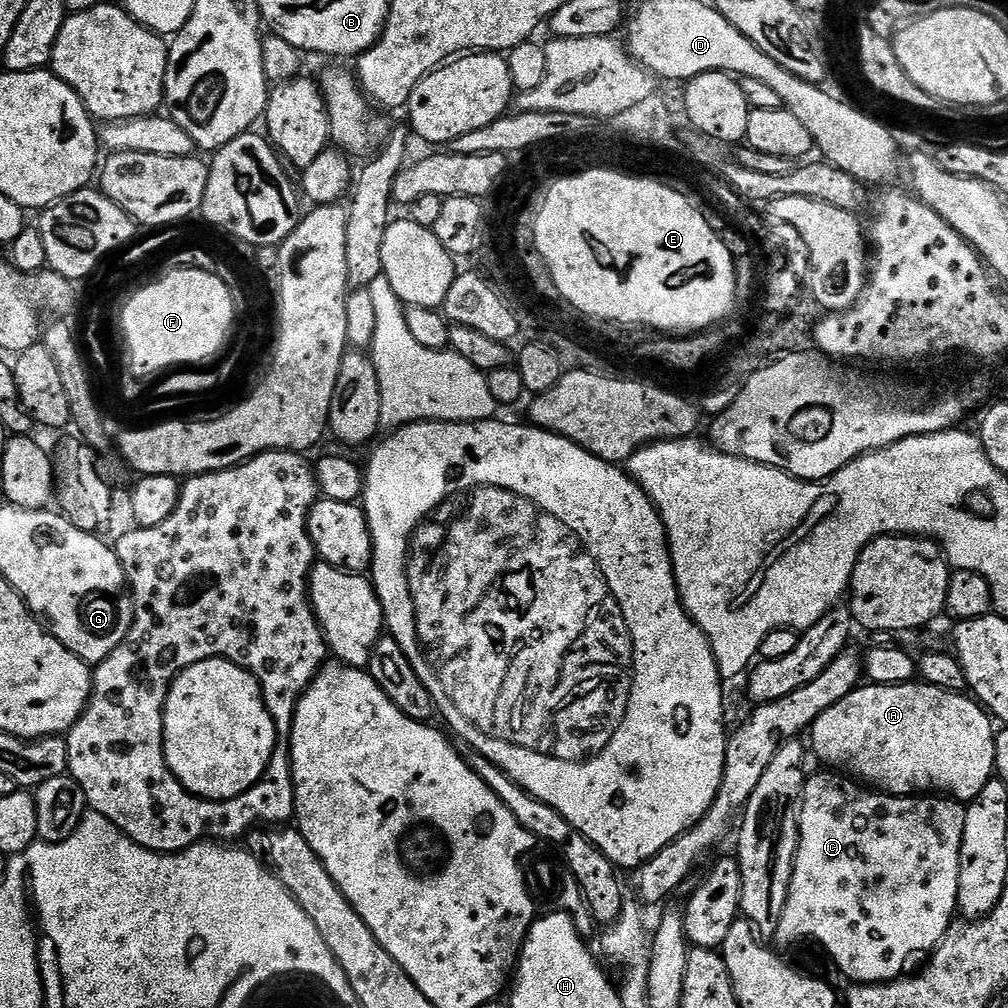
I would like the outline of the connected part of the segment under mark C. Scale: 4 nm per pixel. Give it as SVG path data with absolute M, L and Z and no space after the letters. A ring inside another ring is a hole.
M821 770L815 776L809 776L804 782L804 793L800 795L800 841L796 847L796 861L792 867L790 888L782 918L778 922L775 943L795 945L804 932L818 942L828 944L836 955L837 969L845 972L852 982L862 984L886 984L897 979L905 971L908 959L915 952L931 953L941 938L948 932L948 927L957 915L956 899L958 898L958 866L962 850L962 834L966 826L966 808L959 800L945 798L940 794L914 796L889 796L868 786L861 786L855 779L832 770Z

